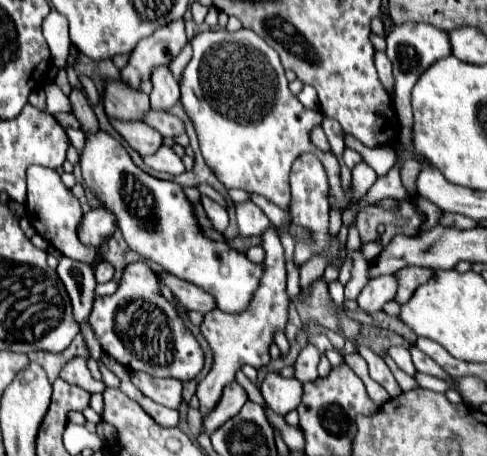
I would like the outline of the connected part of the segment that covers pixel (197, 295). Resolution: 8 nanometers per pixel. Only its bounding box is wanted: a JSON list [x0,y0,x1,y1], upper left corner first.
[160,273,216,313]

